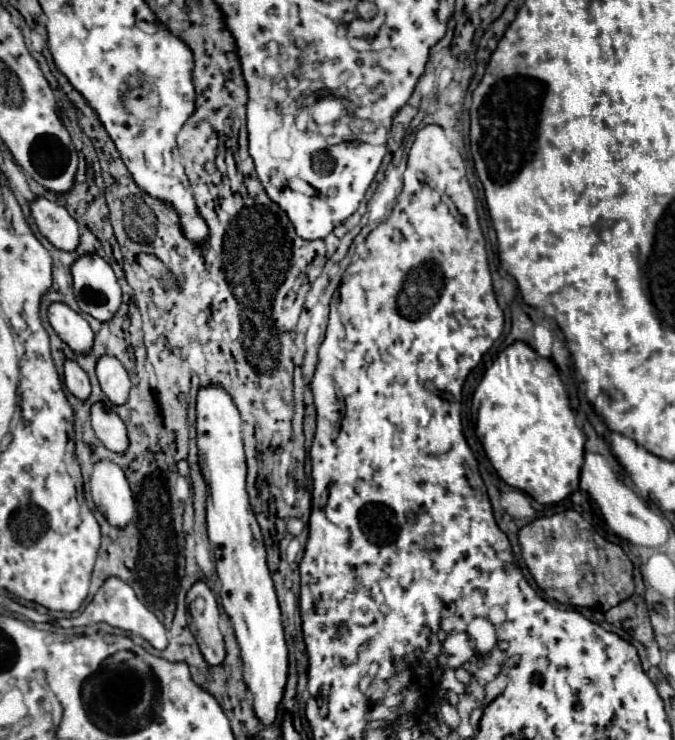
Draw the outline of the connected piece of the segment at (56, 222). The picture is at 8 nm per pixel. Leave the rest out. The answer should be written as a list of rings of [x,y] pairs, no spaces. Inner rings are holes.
[[[36,198],[30,202],[32,218],[36,220],[36,226],[40,234],[58,250],[74,252],[80,242],[78,234],[78,224],[76,220],[66,212],[66,208],[46,200],[46,198]]]

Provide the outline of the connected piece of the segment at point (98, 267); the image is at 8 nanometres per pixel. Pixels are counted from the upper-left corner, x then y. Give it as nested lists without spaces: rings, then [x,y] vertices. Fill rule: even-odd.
[[[86,254],[74,262],[72,276],[78,308],[100,322],[112,320],[122,292],[110,264],[96,254]]]

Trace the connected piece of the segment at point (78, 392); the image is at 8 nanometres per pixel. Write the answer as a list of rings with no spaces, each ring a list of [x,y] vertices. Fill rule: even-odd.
[[[72,360],[64,366],[64,384],[70,394],[74,394],[80,402],[86,402],[90,398],[90,380],[86,372]]]

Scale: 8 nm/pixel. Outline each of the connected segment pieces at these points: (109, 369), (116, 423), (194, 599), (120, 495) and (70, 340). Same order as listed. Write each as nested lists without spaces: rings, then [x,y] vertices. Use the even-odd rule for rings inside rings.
[[[102,356],[96,366],[96,374],[100,380],[102,392],[108,396],[108,400],[116,406],[124,404],[128,400],[130,392],[130,378],[120,360],[114,356]]]
[[[94,404],[92,406],[92,428],[98,436],[98,440],[116,454],[124,454],[128,448],[128,436],[126,436],[126,426],[122,424],[120,416],[102,406],[102,404]]]
[[[198,582],[190,588],[186,602],[188,602],[188,612],[190,612],[188,626],[198,642],[198,648],[204,660],[210,666],[220,666],[226,658],[226,648],[224,648],[224,638],[218,628],[220,612],[218,612],[216,596],[204,582]]]
[[[106,460],[94,464],[90,490],[96,508],[106,516],[106,520],[116,528],[126,528],[134,516],[134,496],[124,472]]]
[[[50,304],[48,320],[54,332],[66,342],[76,354],[88,354],[94,344],[94,332],[90,324],[66,304]]]

